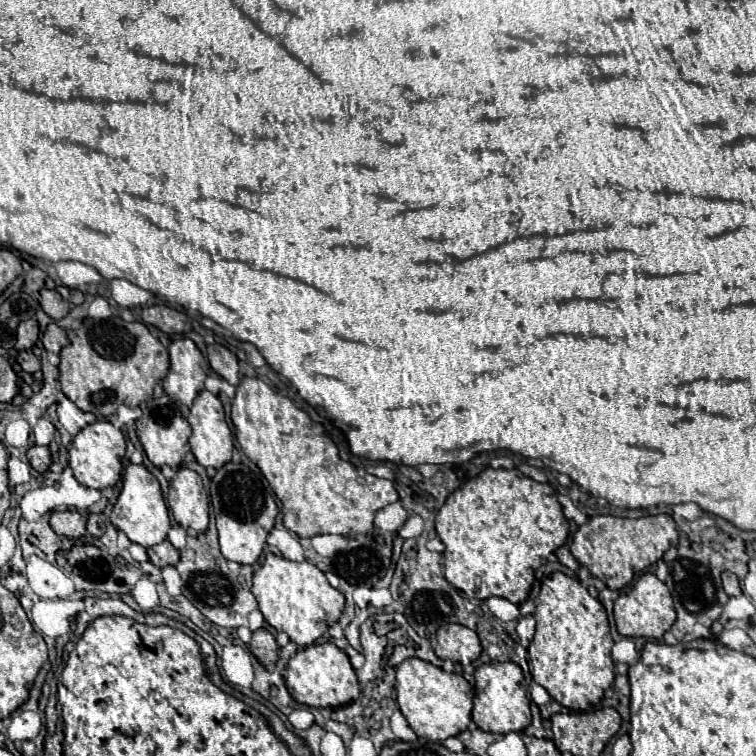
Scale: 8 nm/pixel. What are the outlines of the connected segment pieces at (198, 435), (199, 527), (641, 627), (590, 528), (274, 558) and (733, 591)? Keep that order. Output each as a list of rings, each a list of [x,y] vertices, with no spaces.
[[[203,389],[193,401],[187,421],[193,429],[189,445],[199,465],[221,469],[231,461],[233,433],[225,423],[223,405],[215,395]]]
[[[185,467],[177,469],[175,479],[169,483],[169,497],[167,497],[169,509],[175,517],[175,521],[183,527],[183,529],[191,529],[195,533],[205,533],[207,525],[209,525],[209,495],[203,489],[201,477]]]
[[[643,573],[639,581],[627,593],[621,593],[619,599],[615,601],[615,623],[617,623],[617,631],[623,637],[661,639],[663,633],[671,629],[675,619],[677,615],[675,615],[671,593],[667,585],[659,581],[653,573]]]
[[[597,515],[577,529],[571,553],[593,577],[601,579],[609,589],[619,591],[625,589],[637,573],[657,563],[671,545],[677,545],[677,539],[677,525],[671,515],[649,515],[641,519]]]
[[[267,553],[265,563],[253,575],[251,593],[255,595],[265,621],[277,631],[287,633],[289,639],[301,647],[313,645],[323,637],[323,633],[339,621],[345,607],[345,597],[329,585],[325,575],[313,563],[295,563],[275,553]]]
[[[723,571],[723,589],[727,595],[741,595],[741,587],[739,587],[739,581],[737,577],[731,573],[731,571]]]

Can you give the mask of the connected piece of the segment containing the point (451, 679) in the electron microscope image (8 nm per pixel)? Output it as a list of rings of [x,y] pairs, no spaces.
[[[411,657],[397,667],[395,691],[403,717],[419,737],[427,737],[431,741],[445,741],[447,737],[457,737],[471,723],[473,689],[463,679],[463,675],[445,673],[443,669],[423,659]]]

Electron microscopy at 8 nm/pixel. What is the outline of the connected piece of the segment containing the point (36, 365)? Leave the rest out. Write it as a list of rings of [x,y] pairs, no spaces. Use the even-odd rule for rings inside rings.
[[[31,351],[19,352],[17,355],[17,363],[21,365],[23,371],[29,371],[29,373],[35,373],[35,371],[41,369],[40,360]]]

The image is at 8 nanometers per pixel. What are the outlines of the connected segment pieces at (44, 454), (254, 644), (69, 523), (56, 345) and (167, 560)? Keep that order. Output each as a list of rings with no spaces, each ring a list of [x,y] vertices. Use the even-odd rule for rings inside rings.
[[[37,445],[29,447],[29,449],[27,449],[27,459],[29,459],[29,463],[31,463],[31,467],[33,467],[35,471],[45,473],[45,471],[49,469],[49,465],[51,465],[49,447],[37,447]]]
[[[259,629],[259,631],[253,633],[253,639],[249,641],[249,651],[265,667],[277,663],[277,659],[279,659],[279,647],[275,643],[275,637],[265,629]]]
[[[55,511],[55,513],[51,513],[49,521],[57,535],[65,535],[65,537],[83,537],[85,535],[87,517],[81,515],[79,511]]]
[[[51,323],[47,327],[47,331],[43,333],[43,339],[41,341],[43,341],[43,347],[47,349],[47,353],[59,353],[69,343],[65,331],[61,327],[57,327],[55,323]]]
[[[163,541],[159,545],[149,547],[147,549],[147,557],[159,569],[163,569],[167,565],[177,565],[179,563],[179,551],[169,541]]]

